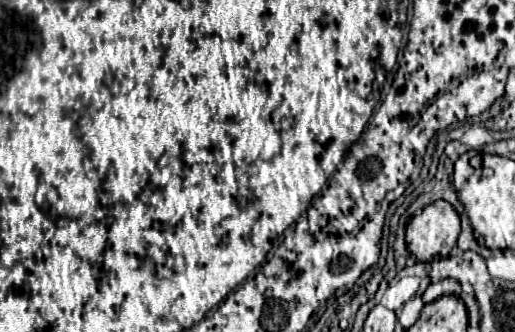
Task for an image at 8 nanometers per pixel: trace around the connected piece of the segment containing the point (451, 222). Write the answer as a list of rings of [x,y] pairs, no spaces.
[[[446,200],[428,204],[406,226],[406,244],[420,262],[446,258],[456,248],[460,216]]]

